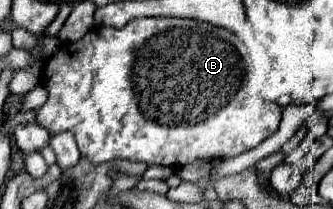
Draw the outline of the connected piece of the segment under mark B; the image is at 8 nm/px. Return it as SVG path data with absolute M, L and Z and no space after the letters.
M134 18L126 26L110 28L110 26L96 26L86 36L82 36L76 42L66 42L60 46L58 54L46 60L44 76L46 76L46 90L48 90L48 102L38 110L38 124L44 126L50 134L52 132L72 132L76 136L78 148L82 156L86 156L94 164L102 164L106 160L140 160L148 164L160 164L160 166L184 166L200 158L208 156L238 156L246 150L256 148L262 140L272 136L278 130L280 118L282 118L282 106L274 102L266 102L260 96L252 96L248 92L248 78L246 78L246 58L242 56L240 48L244 44L226 28L210 26L196 20L186 18Z

